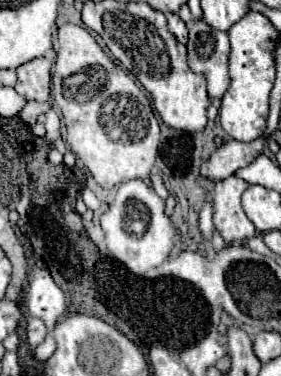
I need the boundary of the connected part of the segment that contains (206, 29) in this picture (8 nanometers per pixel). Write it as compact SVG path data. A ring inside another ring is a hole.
M198 19L190 27L190 41L186 47L190 69L206 77L210 99L220 99L230 85L228 33L220 33L218 29L212 29L204 19Z

